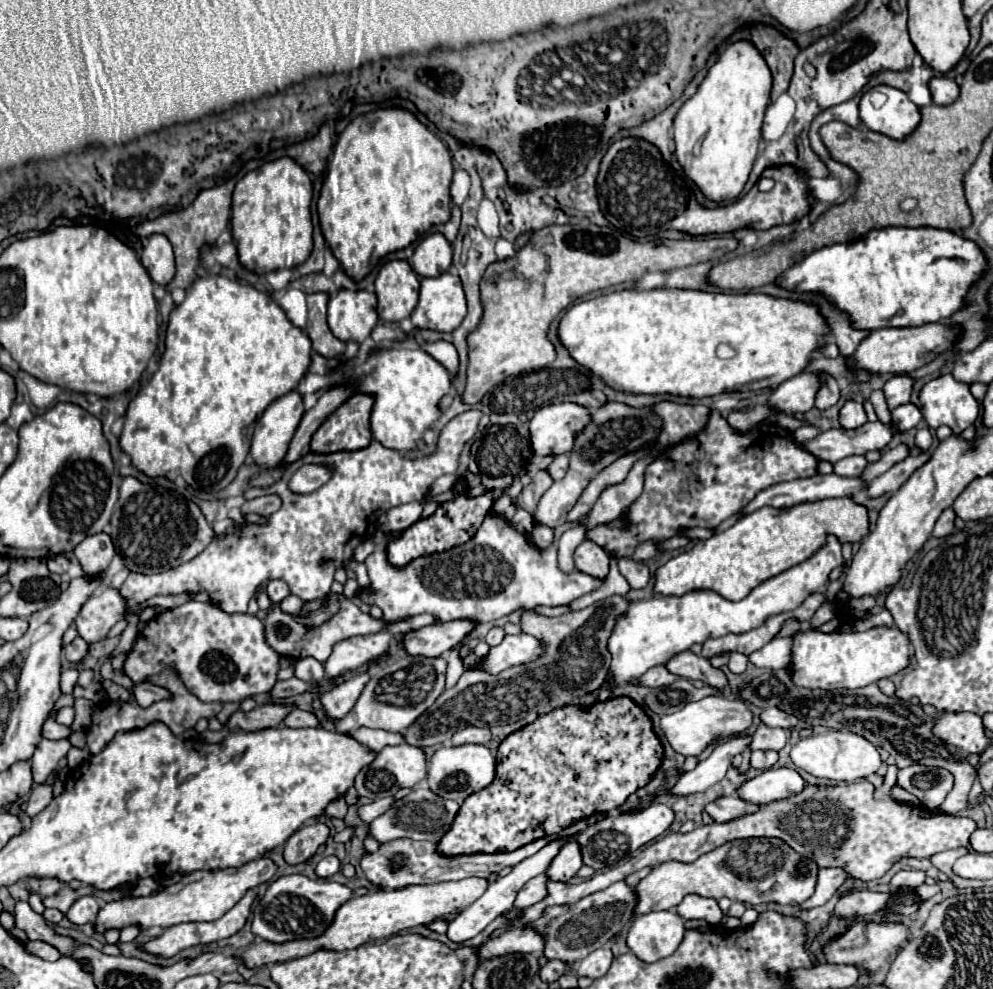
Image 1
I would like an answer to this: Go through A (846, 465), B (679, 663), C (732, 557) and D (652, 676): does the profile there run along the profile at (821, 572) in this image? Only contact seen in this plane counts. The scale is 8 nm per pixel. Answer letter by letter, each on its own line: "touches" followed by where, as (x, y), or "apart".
A: apart
B: touches (677, 653)
C: touches (759, 583)
D: touches (648, 669)

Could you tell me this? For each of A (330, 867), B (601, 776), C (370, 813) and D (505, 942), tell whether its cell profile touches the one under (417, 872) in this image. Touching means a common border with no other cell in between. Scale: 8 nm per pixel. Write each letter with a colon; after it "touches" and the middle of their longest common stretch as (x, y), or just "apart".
A: apart
B: touches (488, 853)
C: apart
D: apart

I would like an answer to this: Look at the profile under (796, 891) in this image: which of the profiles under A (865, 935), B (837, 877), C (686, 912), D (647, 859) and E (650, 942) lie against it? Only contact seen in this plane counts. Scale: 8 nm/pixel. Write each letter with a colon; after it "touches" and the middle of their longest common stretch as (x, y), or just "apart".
A: apart
B: touches (814, 888)
C: touches (691, 893)
D: touches (744, 838)
E: touches (653, 910)

